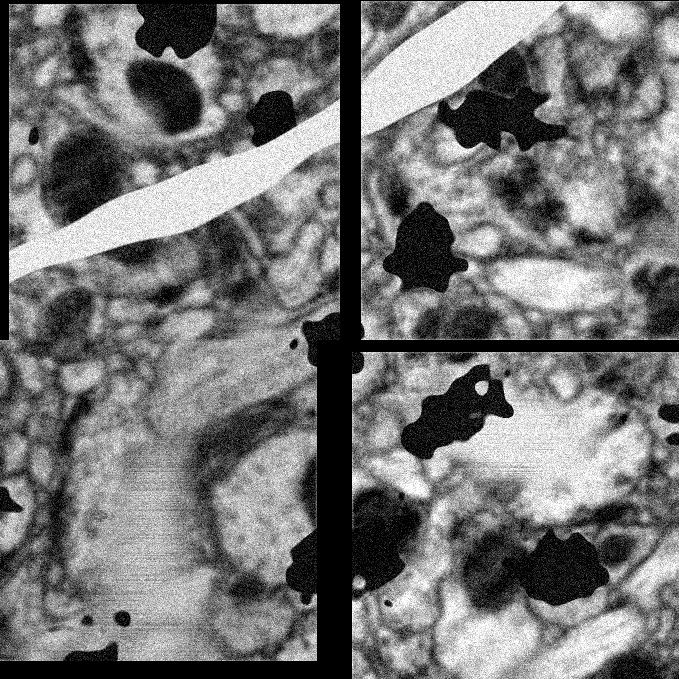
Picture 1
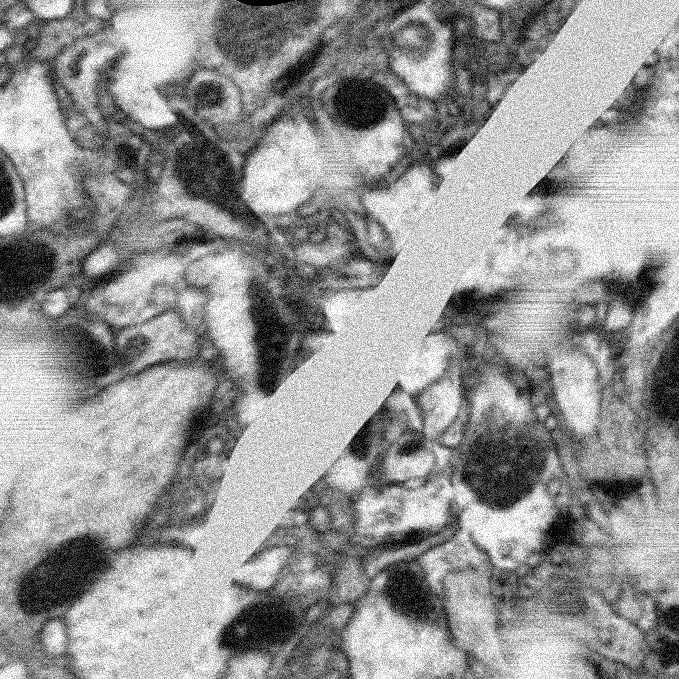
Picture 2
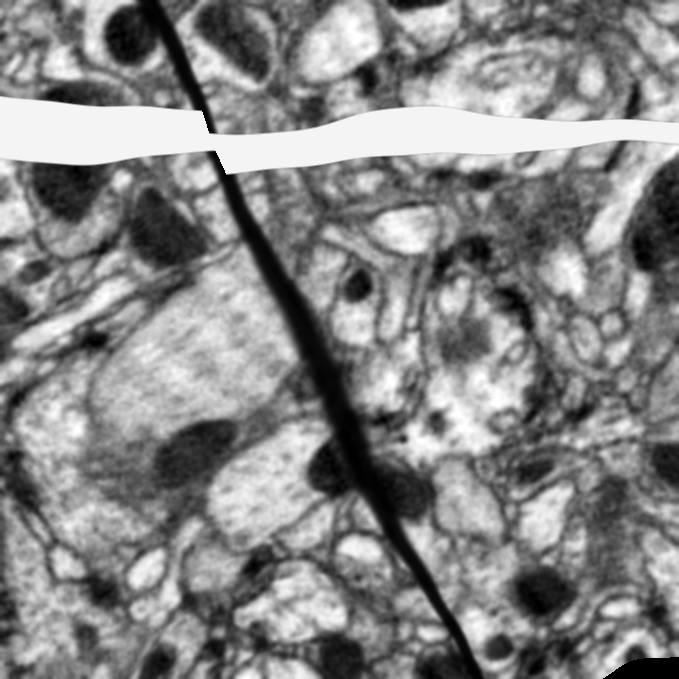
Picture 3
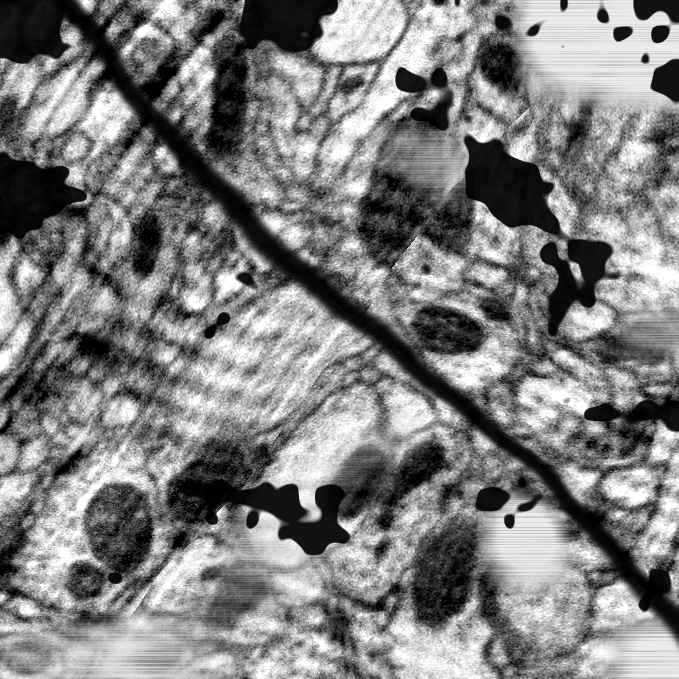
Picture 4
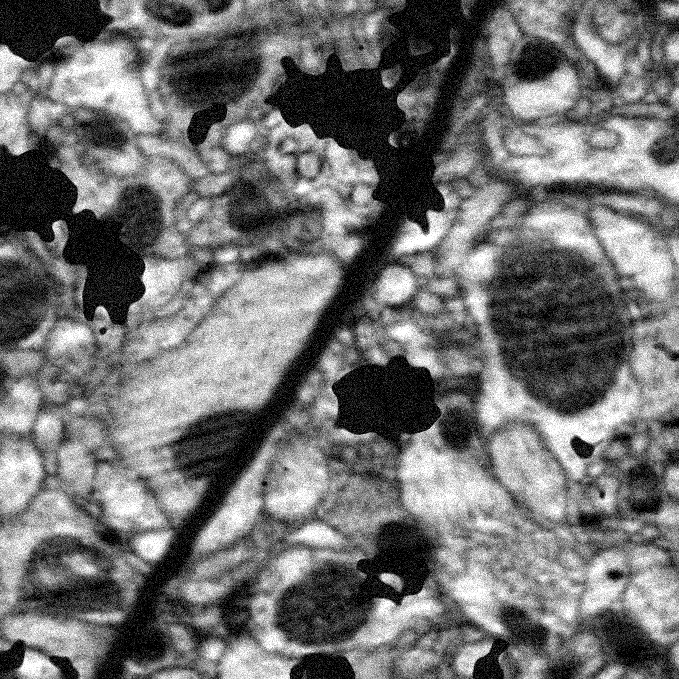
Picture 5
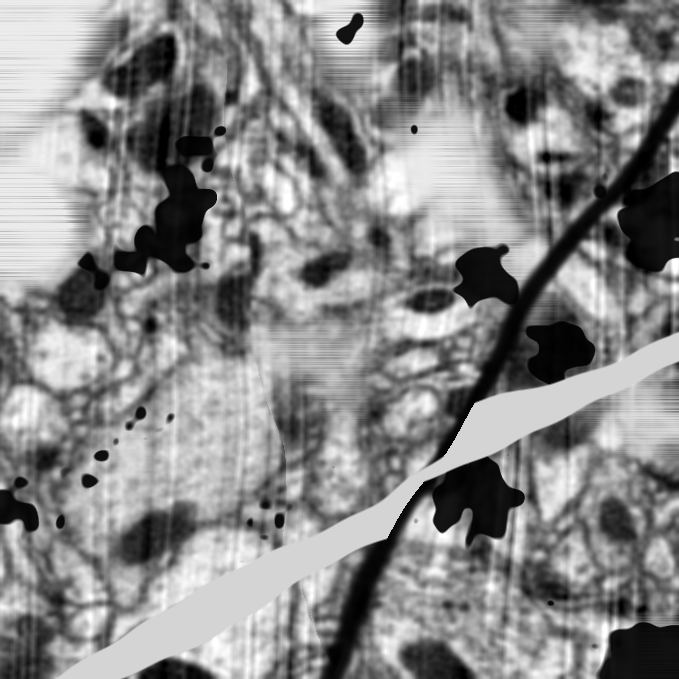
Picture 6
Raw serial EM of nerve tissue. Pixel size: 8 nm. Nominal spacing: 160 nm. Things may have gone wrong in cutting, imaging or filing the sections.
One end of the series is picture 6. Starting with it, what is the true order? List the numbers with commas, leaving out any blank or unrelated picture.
6, 5, 2, 3, 1, 4

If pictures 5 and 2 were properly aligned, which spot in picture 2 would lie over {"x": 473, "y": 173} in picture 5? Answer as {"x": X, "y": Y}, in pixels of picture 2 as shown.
{"x": 363, "y": 256}

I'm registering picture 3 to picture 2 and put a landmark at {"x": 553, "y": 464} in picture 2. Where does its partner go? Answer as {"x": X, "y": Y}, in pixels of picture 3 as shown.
{"x": 527, "y": 316}

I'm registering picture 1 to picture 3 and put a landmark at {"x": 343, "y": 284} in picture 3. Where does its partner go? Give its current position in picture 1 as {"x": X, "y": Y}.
{"x": 447, "y": 332}

